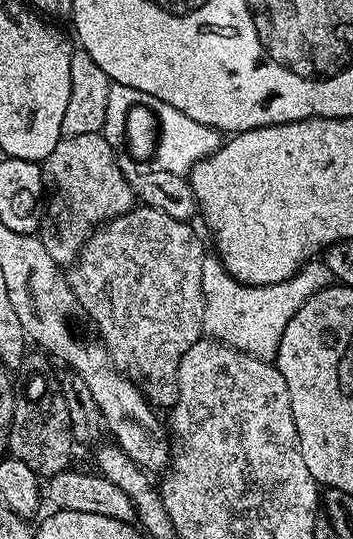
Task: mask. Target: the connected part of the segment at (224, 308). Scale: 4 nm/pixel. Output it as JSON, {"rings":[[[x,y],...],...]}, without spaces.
{"rings":[[[205,254],[202,261],[203,334],[225,347],[233,347],[235,351],[241,351],[259,359],[275,360],[282,341],[282,333],[286,333],[286,325],[290,325],[290,317],[294,317],[294,313],[298,313],[298,309],[302,309],[302,305],[306,305],[306,301],[310,301],[314,293],[333,286],[333,283],[330,269],[319,258],[309,259],[298,273],[294,273],[286,281],[278,281],[274,285],[246,285],[230,277],[230,273],[226,273],[222,261],[216,258],[215,254]]]}

